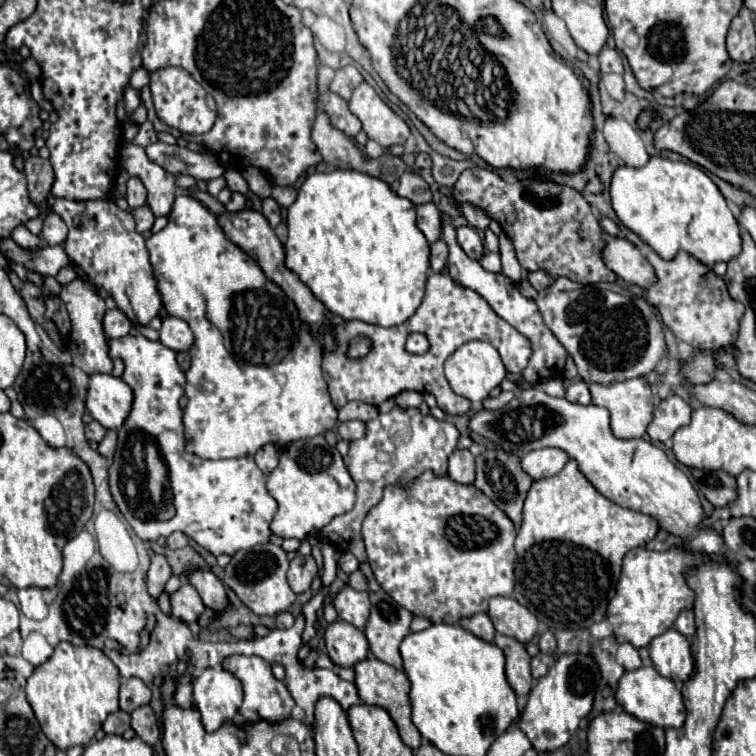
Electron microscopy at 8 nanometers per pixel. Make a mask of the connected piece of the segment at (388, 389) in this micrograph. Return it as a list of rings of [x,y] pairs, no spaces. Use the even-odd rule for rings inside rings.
[[[430,274],[426,282],[426,296],[412,318],[408,318],[400,326],[382,328],[374,324],[366,324],[360,320],[350,320],[346,324],[334,326],[336,330],[336,344],[338,348],[330,354],[322,356],[322,370],[324,380],[330,390],[330,398],[336,408],[342,408],[346,402],[360,400],[372,406],[380,406],[384,400],[394,398],[396,394],[404,390],[416,390],[416,392],[432,392],[438,400],[438,406],[448,414],[466,414],[472,408],[472,402],[454,394],[450,384],[446,384],[444,378],[444,360],[456,352],[466,342],[482,340],[490,342],[502,356],[502,362],[506,368],[510,368],[512,374],[520,374],[530,358],[530,342],[512,328],[506,320],[502,320],[488,302],[478,296],[476,292],[458,286],[448,274]],[[414,332],[420,332],[428,338],[430,348],[424,354],[410,354],[404,344],[406,338]],[[364,336],[370,338],[372,348],[366,354],[364,360],[352,360],[348,356],[350,340]]]

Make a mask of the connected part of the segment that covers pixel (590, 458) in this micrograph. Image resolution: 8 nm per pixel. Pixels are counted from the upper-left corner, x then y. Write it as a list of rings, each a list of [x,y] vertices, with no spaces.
[[[538,388],[516,392],[516,398],[504,408],[492,412],[480,408],[470,416],[468,428],[490,440],[496,446],[510,450],[508,454],[528,454],[536,448],[554,446],[578,462],[580,472],[590,484],[608,500],[622,508],[630,508],[648,514],[658,520],[660,528],[682,536],[684,546],[696,552],[722,554],[722,538],[712,530],[698,530],[698,522],[704,518],[704,510],[696,490],[680,468],[676,468],[662,448],[638,438],[620,440],[610,432],[610,414],[600,406],[572,404],[566,398],[554,398]]]

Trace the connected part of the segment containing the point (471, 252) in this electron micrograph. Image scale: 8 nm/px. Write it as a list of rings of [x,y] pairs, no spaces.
[[[460,226],[456,230],[456,234],[458,234],[458,244],[462,246],[462,250],[472,260],[480,260],[482,254],[484,254],[484,244],[482,244],[482,238],[478,236],[476,228],[472,228],[472,226]]]

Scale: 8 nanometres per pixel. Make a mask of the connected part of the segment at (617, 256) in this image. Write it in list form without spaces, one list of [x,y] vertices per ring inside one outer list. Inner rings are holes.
[[[608,238],[602,256],[606,266],[628,284],[636,284],[640,288],[656,284],[656,272],[652,270],[652,264],[634,248],[632,242],[624,238]]]

